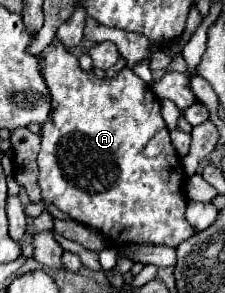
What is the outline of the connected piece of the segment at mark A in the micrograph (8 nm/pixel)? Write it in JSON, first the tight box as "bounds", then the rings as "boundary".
{"bounds":[39,44,195,248],"boundary":[[[51,44],[41,54],[41,74],[51,92],[53,114],[41,128],[39,186],[43,198],[55,204],[73,220],[99,230],[113,246],[151,242],[177,248],[195,234],[185,220],[187,200],[181,192],[181,164],[169,140],[169,130],[159,112],[159,98],[131,68],[123,68],[115,78],[97,78],[83,72],[77,58],[63,44]]]}

